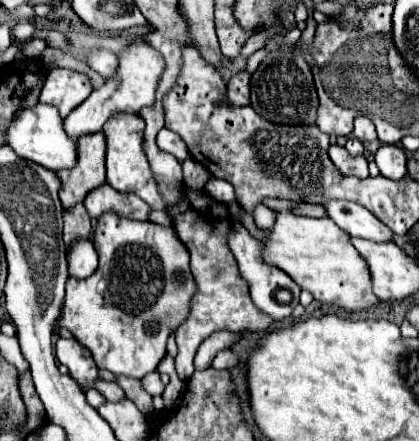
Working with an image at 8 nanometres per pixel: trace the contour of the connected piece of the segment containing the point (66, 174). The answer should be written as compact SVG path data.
M102 132L84 136L84 140L78 142L78 160L74 168L56 172L58 178L62 180L62 188L58 194L64 210L82 204L84 196L88 196L90 190L98 188L100 184L106 184L104 154L106 154L106 142Z

